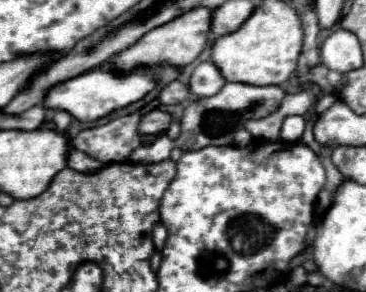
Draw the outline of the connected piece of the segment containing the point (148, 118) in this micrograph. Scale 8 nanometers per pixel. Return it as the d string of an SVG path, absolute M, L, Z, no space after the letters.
M153 109L149 113L145 113L139 121L139 133L141 135L147 135L147 133L153 133L153 135L159 135L163 131L167 131L171 123L171 115L169 113L163 113L159 109Z

